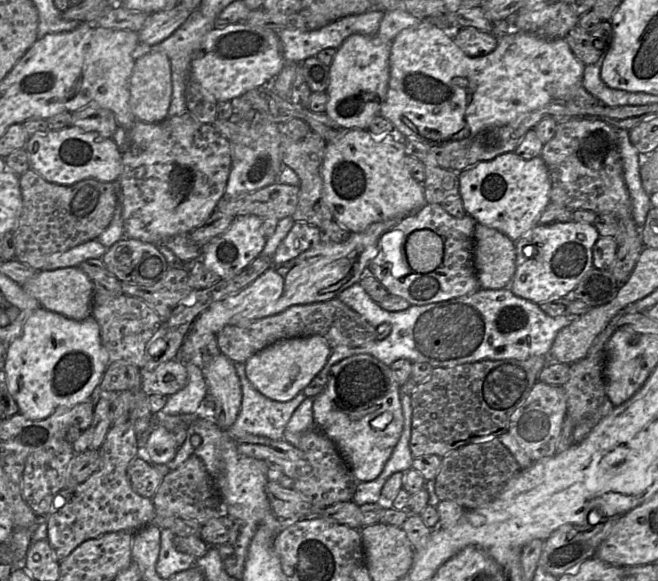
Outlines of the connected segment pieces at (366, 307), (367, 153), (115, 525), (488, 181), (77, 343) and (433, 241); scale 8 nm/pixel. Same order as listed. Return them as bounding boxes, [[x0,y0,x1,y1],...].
[[302,282,578,397],[322,129,426,233],[46,420,156,561],[459,152,550,242],[3,307,108,420],[405,229,444,272]]

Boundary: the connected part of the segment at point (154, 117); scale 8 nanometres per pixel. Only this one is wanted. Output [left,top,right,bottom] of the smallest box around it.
[128,50,172,123]

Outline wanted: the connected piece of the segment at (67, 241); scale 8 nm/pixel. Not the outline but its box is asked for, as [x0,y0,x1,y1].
[13,169,116,271]

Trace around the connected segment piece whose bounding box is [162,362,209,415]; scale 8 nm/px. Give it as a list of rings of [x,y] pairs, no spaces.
[[[183,362],[188,381],[179,392],[168,396],[162,413],[166,415],[195,415],[202,412],[203,400],[208,392],[208,385],[202,368],[192,362]]]

